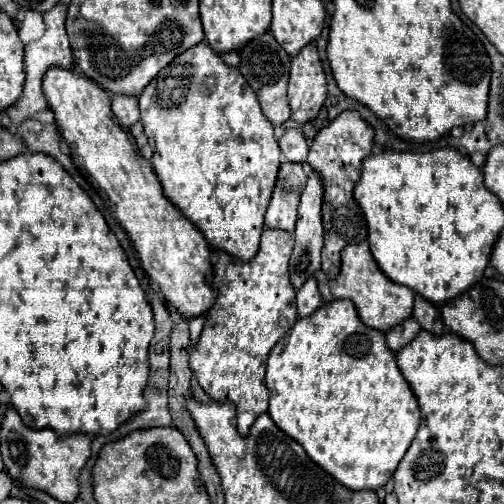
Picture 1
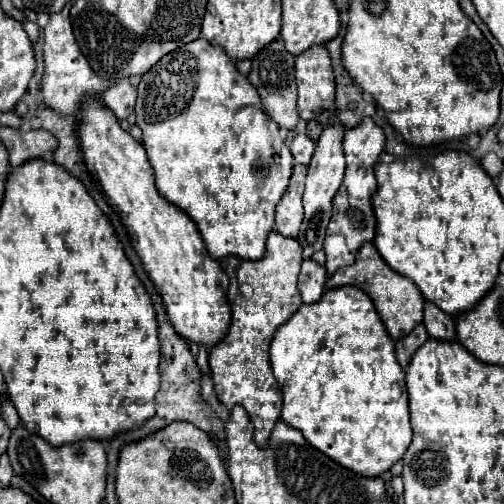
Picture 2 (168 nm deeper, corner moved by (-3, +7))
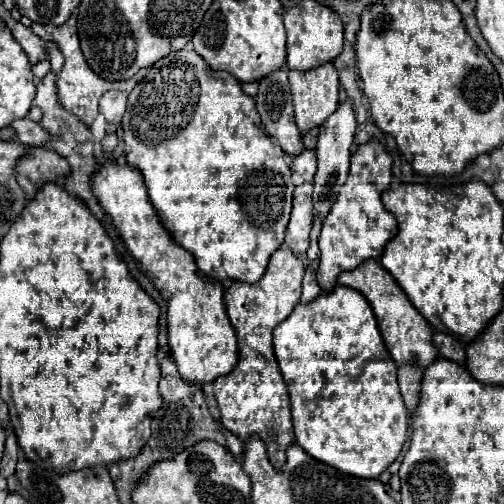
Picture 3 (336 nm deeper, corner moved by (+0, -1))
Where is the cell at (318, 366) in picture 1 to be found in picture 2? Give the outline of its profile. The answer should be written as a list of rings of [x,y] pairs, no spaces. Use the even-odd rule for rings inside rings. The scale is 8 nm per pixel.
[[[341,286],[327,290],[315,304],[301,304],[299,310],[277,328],[269,348],[271,368],[283,390],[281,420],[301,430],[305,440],[325,456],[367,478],[387,472],[401,460],[413,436],[405,374],[395,360],[393,344],[371,298],[361,288]]]

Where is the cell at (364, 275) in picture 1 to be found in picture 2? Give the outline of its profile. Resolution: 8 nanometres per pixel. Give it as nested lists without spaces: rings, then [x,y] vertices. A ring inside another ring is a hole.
[[[371,242],[363,244],[353,266],[339,268],[339,272],[327,278],[327,288],[337,288],[337,286],[359,286],[361,290],[371,294],[371,300],[393,340],[399,340],[399,336],[407,336],[407,332],[411,332],[415,324],[423,322],[423,304],[425,304],[423,294],[409,278],[393,272]]]

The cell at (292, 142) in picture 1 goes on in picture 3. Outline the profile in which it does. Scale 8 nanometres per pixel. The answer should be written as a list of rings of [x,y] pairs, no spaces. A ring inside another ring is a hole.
[[[304,148],[300,154],[294,156],[292,170],[294,170],[296,174],[300,174],[306,182],[312,182],[314,174],[316,174],[316,152]]]

